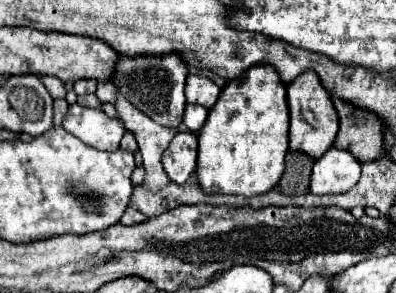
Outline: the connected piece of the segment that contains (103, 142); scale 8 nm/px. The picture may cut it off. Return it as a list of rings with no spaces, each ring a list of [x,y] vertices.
[[[97,111],[99,119],[97,125],[63,125],[69,133],[79,137],[83,143],[103,149],[103,151],[115,151],[119,147],[119,141],[125,133],[125,127],[121,125],[119,119],[107,117],[103,111]]]

